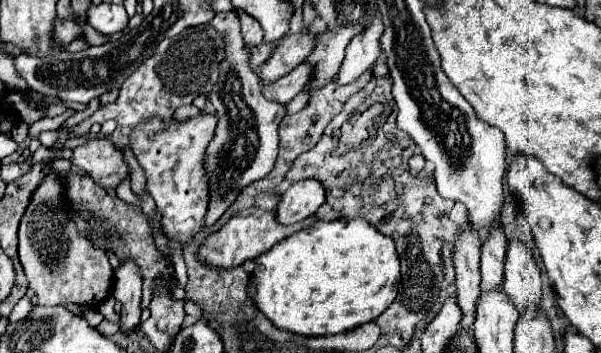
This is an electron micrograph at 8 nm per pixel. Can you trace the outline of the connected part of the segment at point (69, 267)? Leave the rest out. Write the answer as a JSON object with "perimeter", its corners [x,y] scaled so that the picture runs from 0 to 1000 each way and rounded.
{"perimeter":[[[80,490],[40,603],[30,654],[33,745],[67,864],[166,858],[180,841],[180,813],[186,813],[186,751],[173,711],[153,700],[146,677],[133,671],[126,637],[113,620],[113,586],[106,586],[100,547],[103,530],[97,524],[100,490]]]}

